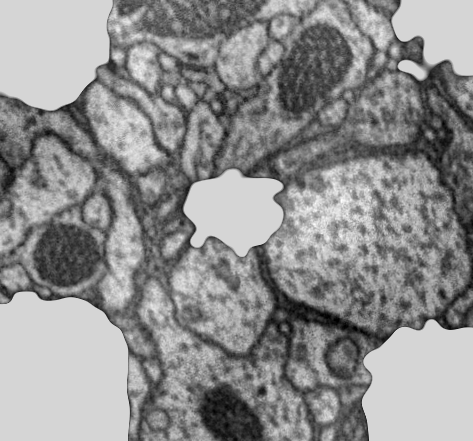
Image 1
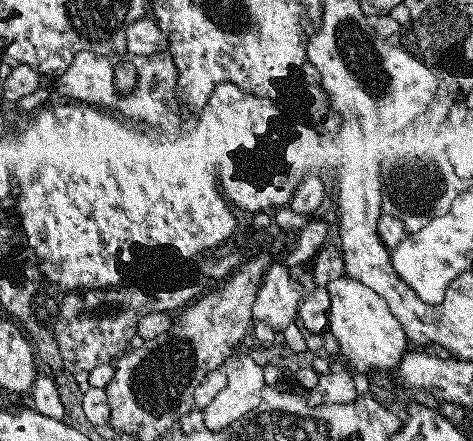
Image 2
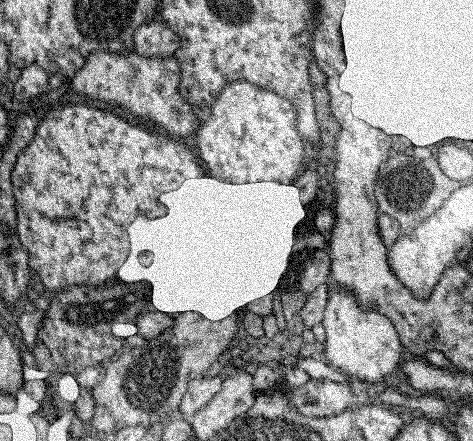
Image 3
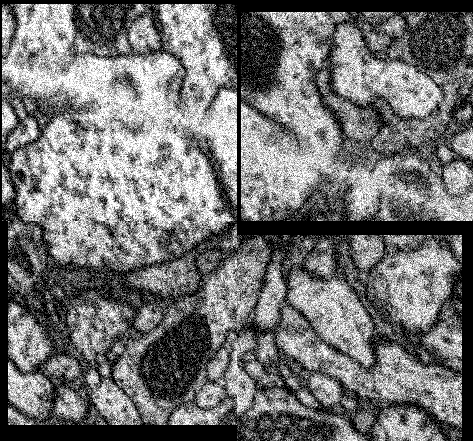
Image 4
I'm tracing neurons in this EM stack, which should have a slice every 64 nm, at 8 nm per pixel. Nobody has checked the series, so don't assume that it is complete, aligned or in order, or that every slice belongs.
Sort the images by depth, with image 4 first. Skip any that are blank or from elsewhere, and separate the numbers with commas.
4, 1, 2, 3

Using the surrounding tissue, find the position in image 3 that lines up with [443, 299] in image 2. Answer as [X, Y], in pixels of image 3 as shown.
[435, 299]

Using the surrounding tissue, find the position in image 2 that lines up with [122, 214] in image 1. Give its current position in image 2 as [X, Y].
[359, 228]

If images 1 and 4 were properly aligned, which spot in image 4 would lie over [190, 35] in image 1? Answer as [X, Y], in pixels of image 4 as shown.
[277, 421]

